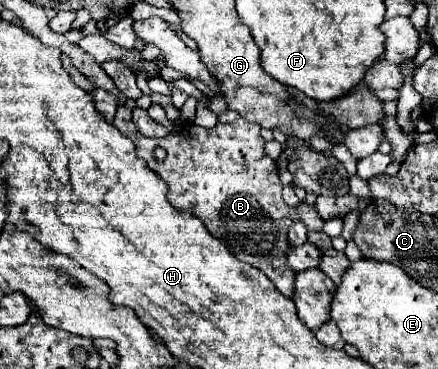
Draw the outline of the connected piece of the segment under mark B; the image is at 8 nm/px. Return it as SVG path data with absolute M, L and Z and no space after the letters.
M240 117L234 123L218 123L212 129L206 129L206 127L200 127L194 123L188 123L182 129L194 129L194 135L174 131L162 139L158 139L158 145L164 147L168 153L166 161L160 163L152 157L156 141L150 141L150 139L134 139L136 147L138 147L138 157L142 157L148 163L148 167L168 183L168 187L170 187L168 201L174 207L188 209L198 219L202 219L206 229L216 239L220 239L240 261L250 263L256 269L264 271L272 279L272 283L278 287L280 293L284 293L286 297L292 297L294 271L286 265L286 259L284 259L288 249L290 249L286 233L288 233L288 227L292 223L302 221L302 219L304 219L304 225L308 227L308 231L320 231L324 225L324 219L318 217L316 205L304 203L298 207L290 207L284 203L278 167L276 167L276 161L272 157L268 157L264 151L264 139L260 137L260 125L258 123L250 123L250 121Z

